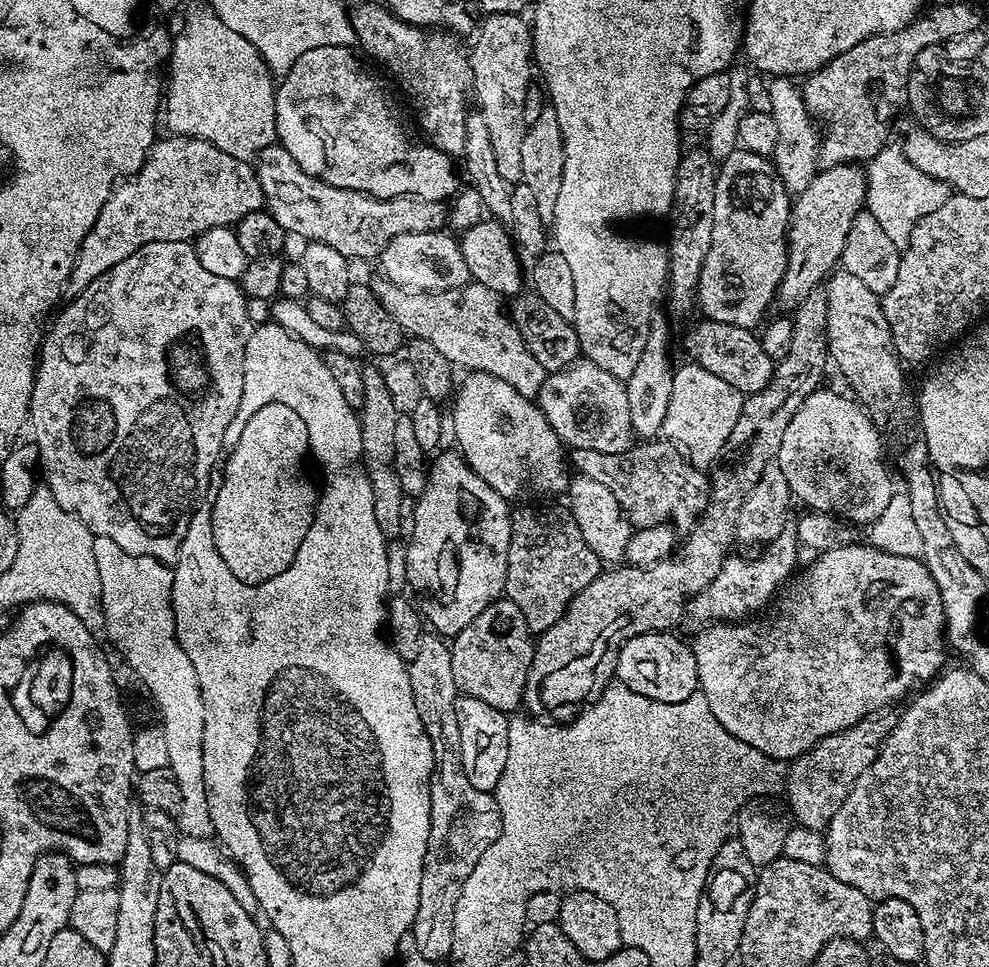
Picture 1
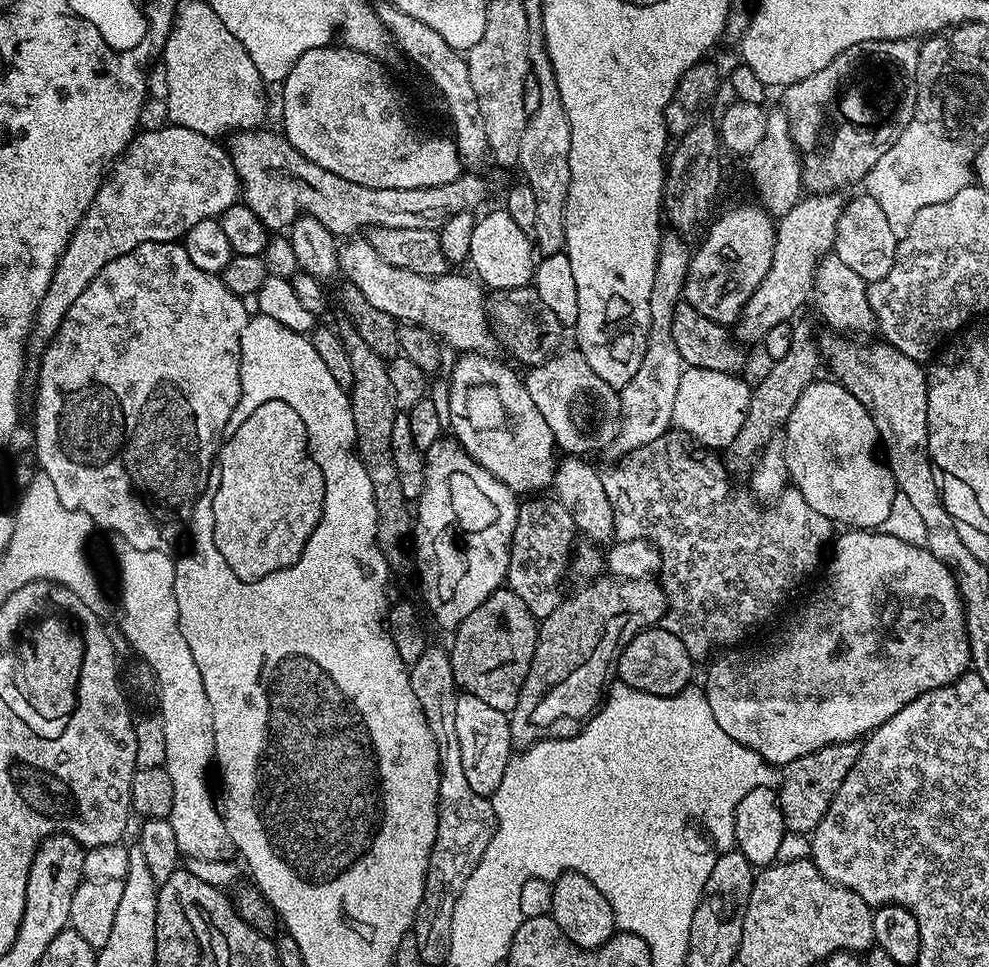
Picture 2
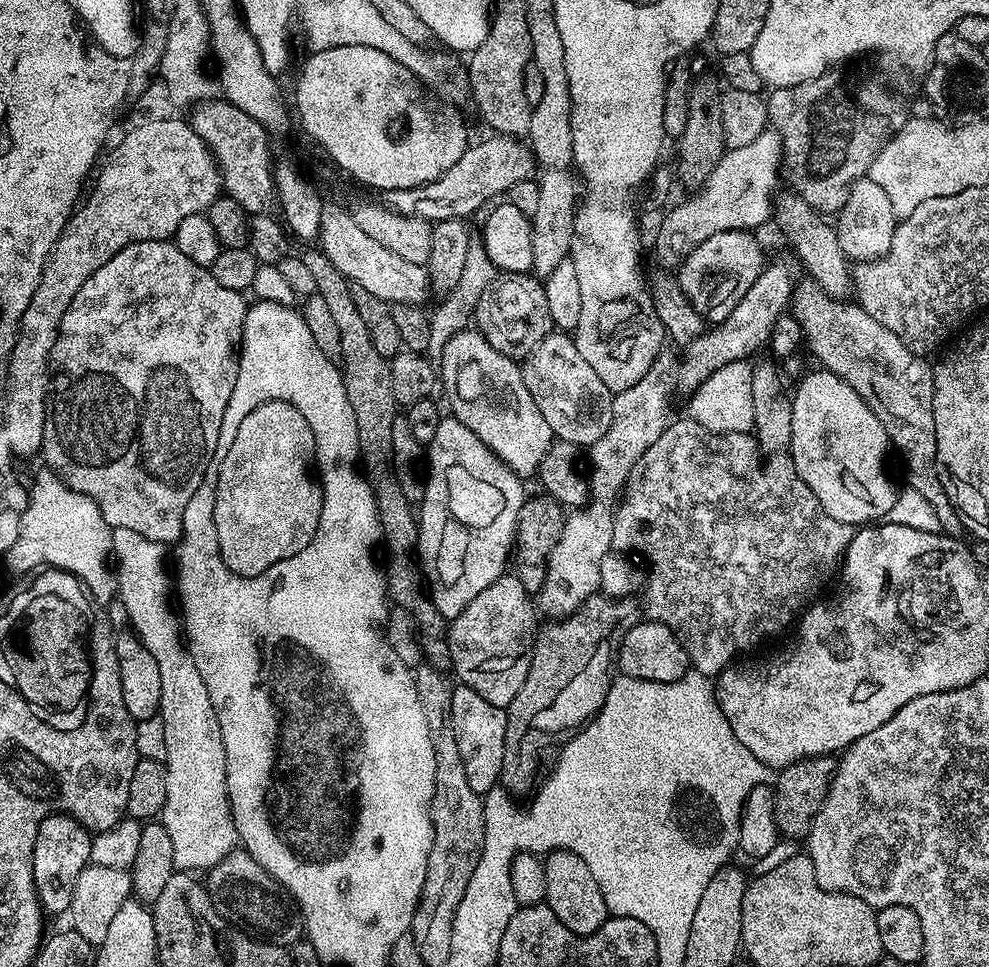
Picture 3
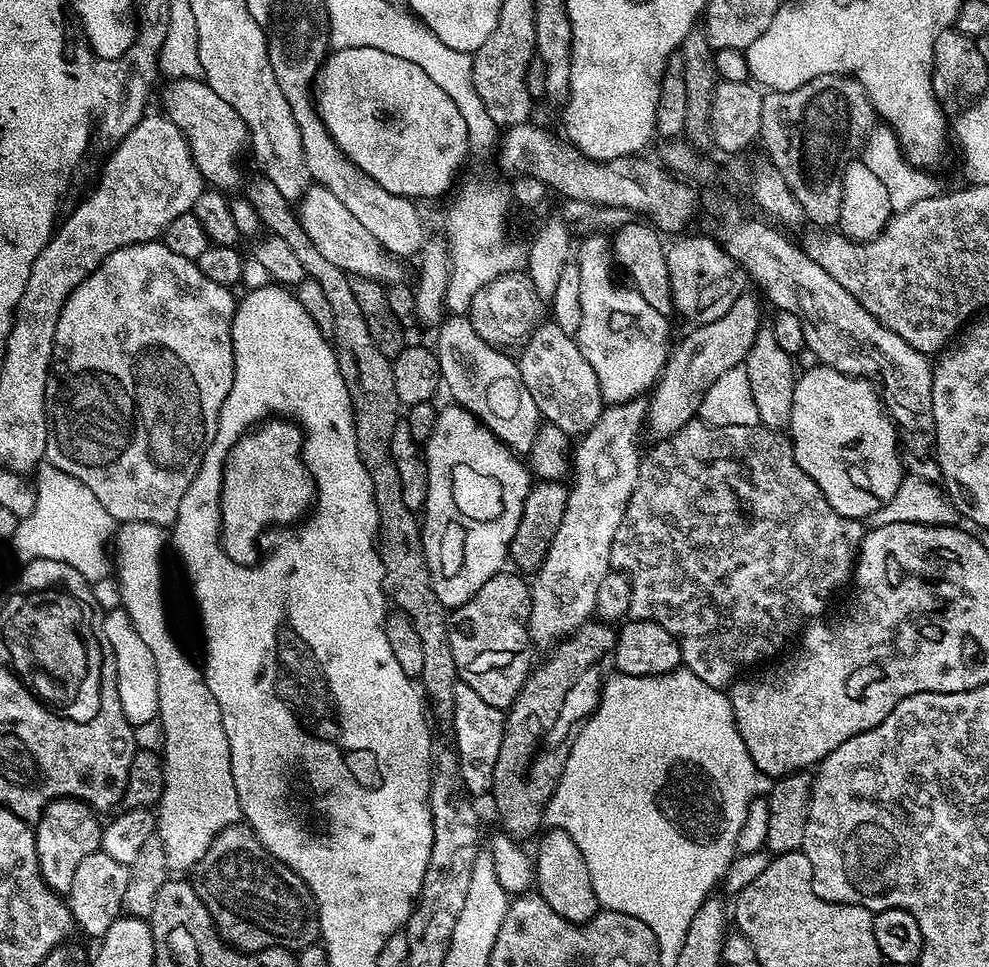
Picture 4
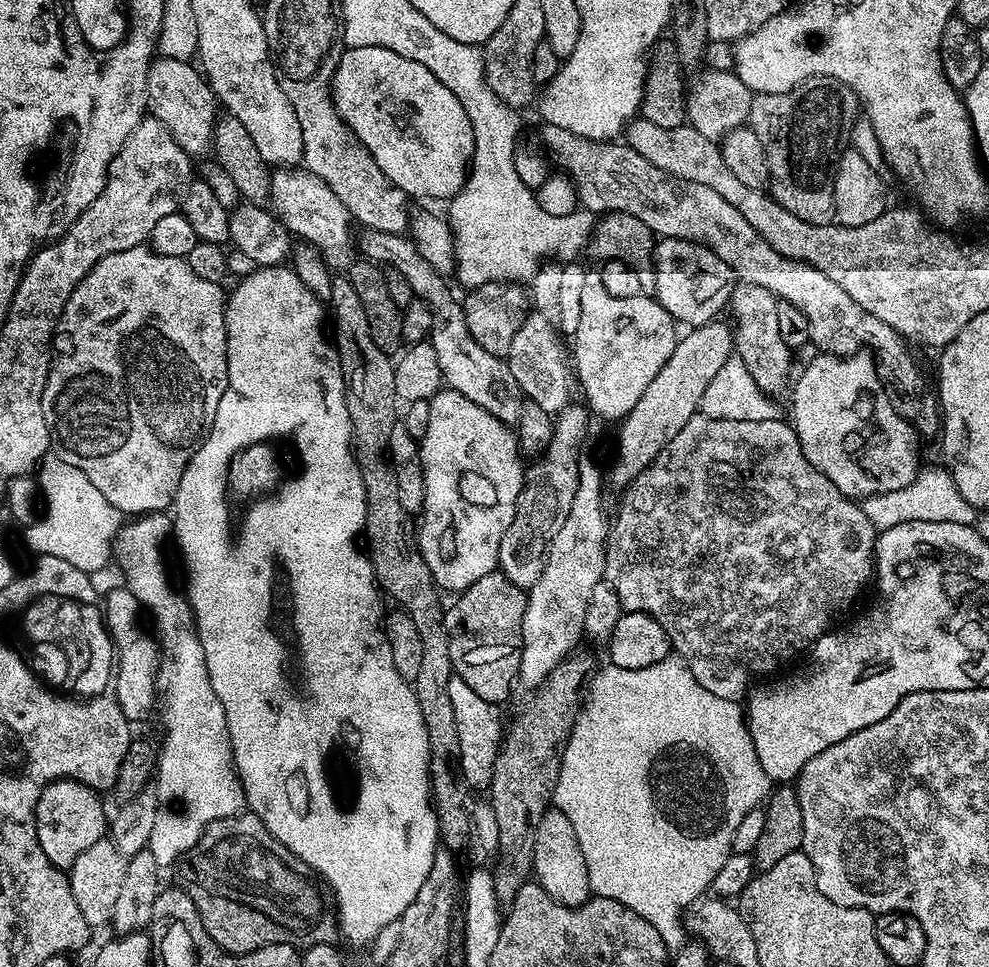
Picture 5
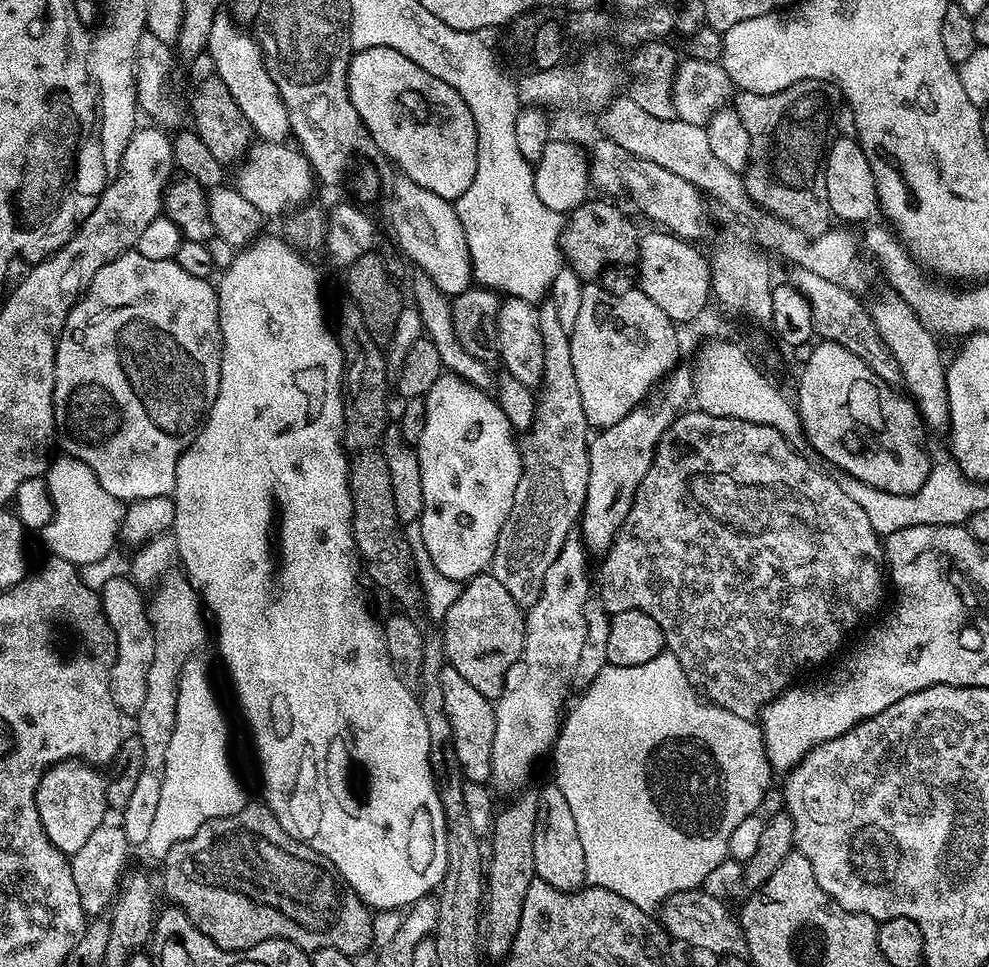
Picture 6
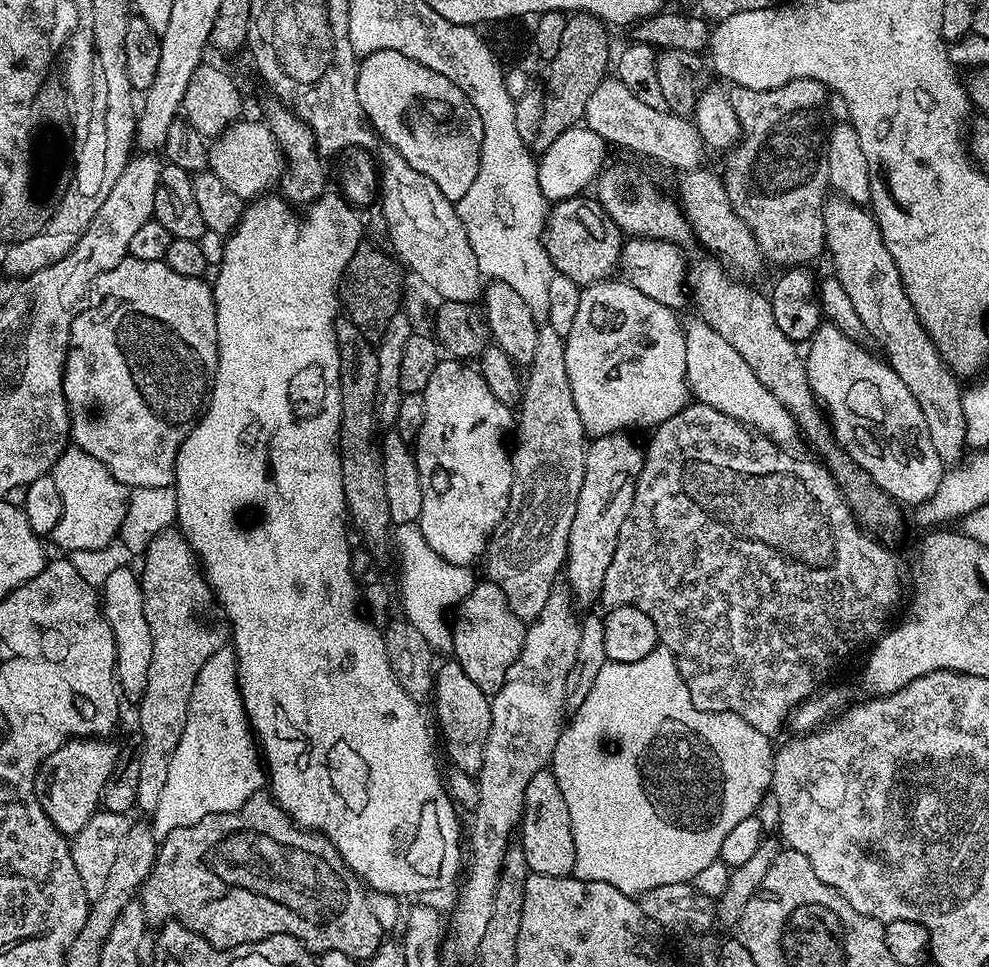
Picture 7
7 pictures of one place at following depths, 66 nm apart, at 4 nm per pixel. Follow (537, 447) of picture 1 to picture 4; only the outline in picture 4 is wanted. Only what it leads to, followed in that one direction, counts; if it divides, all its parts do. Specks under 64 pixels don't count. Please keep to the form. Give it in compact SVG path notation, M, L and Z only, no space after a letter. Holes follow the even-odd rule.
M449 315L440 327L435 329L434 336L434 351L440 363L440 379L443 387L448 387L448 392L452 395L449 397L481 420L507 448L517 454L527 454L534 446L534 438L536 431L540 429L542 417L534 398L530 398L530 390L526 390L526 382L522 382L519 363L509 353L488 346L478 336L467 315Z

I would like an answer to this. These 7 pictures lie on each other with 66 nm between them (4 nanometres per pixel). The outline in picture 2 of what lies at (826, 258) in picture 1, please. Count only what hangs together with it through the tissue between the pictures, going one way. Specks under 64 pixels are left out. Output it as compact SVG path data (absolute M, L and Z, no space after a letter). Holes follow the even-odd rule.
M839 191L805 195L775 221L776 241L770 270L766 270L766 278L762 278L758 290L750 294L750 302L746 302L734 325L734 336L739 343L745 346L759 345L773 326L778 326L778 322L791 321L807 300L809 303L820 257L822 253L831 253L836 243L838 222L846 203L845 197L840 196L843 195Z

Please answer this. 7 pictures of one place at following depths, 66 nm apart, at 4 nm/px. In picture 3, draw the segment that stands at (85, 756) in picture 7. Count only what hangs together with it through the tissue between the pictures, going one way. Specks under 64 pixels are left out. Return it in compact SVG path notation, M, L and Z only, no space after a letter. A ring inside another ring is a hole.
M53 814L41 822L38 838L34 838L32 865L36 896L45 913L67 913L70 898L74 894L74 882L78 882L78 874L82 874L82 870L88 867L92 859L92 837L93 833L83 828L72 816Z

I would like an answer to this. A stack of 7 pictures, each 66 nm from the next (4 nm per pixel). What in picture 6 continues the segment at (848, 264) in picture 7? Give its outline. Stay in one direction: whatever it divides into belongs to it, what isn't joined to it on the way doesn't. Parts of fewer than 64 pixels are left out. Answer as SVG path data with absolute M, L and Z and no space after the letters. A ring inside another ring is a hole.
M895 294L871 305L872 321L894 362L898 362L903 383L908 383L907 393L914 401L921 420L929 429L949 427L948 390L946 388L946 356L940 353L937 337L910 310L910 306Z

